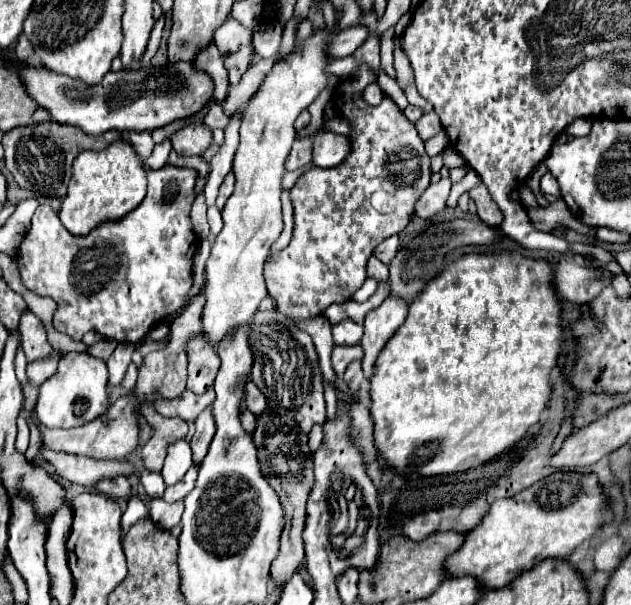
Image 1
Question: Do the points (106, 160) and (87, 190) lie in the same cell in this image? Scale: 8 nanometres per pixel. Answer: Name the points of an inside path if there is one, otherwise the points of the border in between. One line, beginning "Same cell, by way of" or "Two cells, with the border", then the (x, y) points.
Same cell, by way of (88, 171)

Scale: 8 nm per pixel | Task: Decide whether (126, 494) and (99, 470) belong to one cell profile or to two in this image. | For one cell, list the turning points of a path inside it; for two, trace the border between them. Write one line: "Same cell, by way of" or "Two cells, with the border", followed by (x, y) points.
Two cells, with the border (96, 491), (96, 486), (102, 480), (106, 479), (110, 481), (115, 480), (117, 477), (124, 477), (128, 479)

